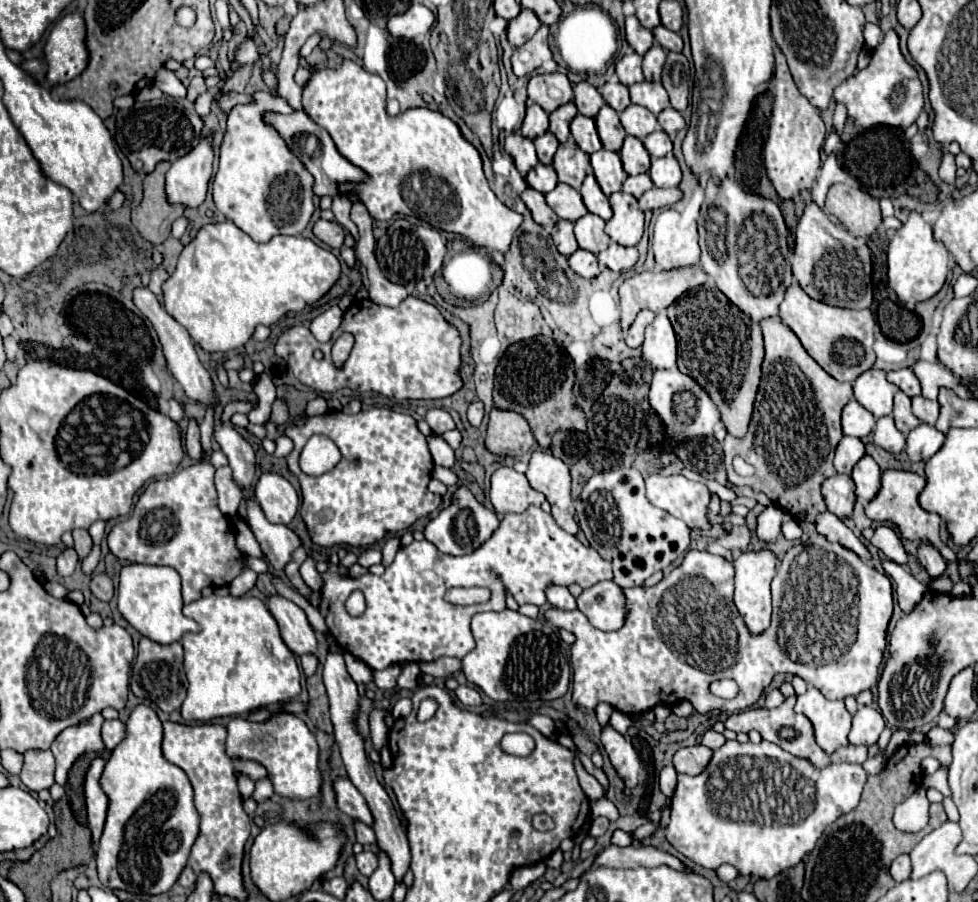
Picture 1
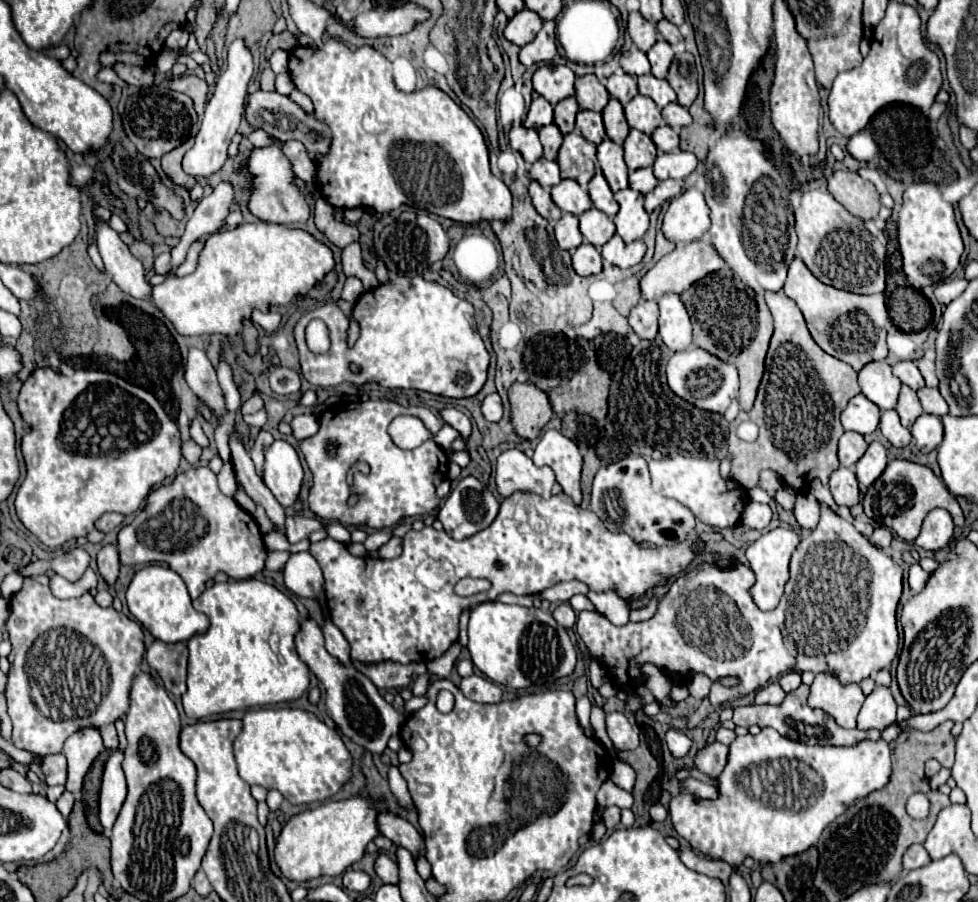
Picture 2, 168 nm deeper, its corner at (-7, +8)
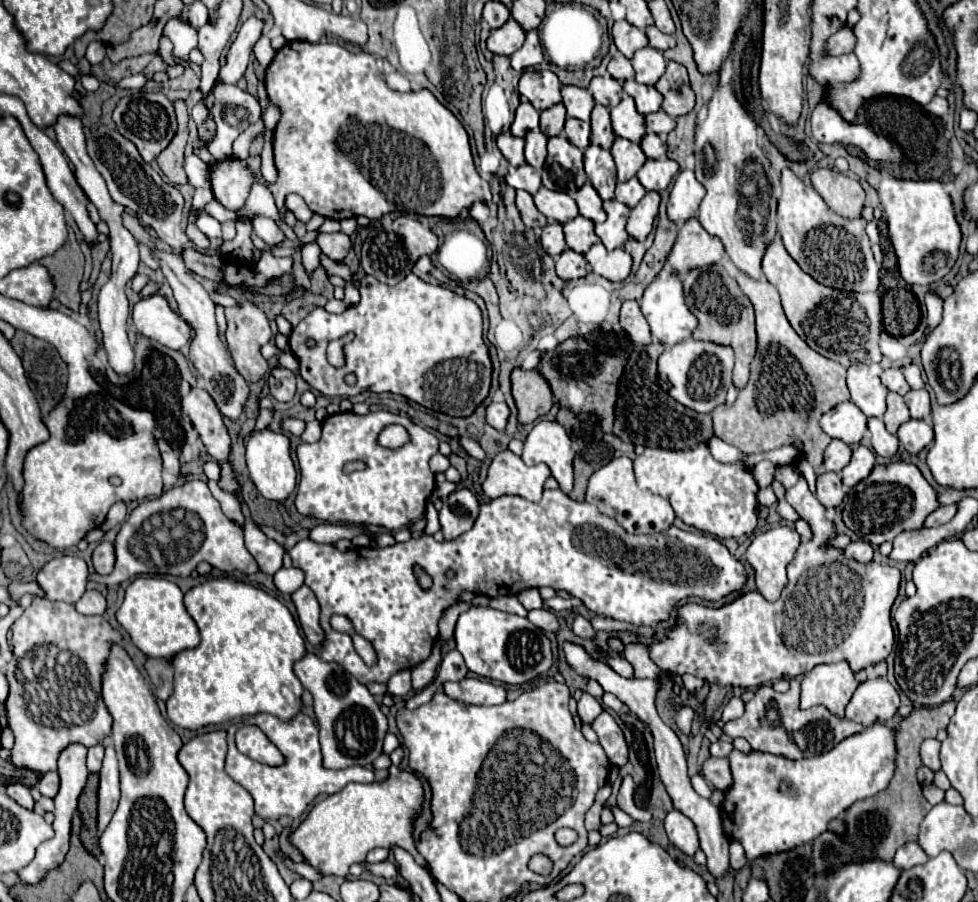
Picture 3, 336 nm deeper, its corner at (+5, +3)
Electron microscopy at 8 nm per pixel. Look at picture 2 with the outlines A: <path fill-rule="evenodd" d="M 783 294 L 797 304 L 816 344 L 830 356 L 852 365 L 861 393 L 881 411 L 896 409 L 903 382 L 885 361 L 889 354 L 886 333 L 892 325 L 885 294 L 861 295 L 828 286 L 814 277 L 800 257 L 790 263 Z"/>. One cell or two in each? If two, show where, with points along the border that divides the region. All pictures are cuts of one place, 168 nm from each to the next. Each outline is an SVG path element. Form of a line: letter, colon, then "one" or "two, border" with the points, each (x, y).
A: two, border (884, 361), (869, 361), (859, 373)

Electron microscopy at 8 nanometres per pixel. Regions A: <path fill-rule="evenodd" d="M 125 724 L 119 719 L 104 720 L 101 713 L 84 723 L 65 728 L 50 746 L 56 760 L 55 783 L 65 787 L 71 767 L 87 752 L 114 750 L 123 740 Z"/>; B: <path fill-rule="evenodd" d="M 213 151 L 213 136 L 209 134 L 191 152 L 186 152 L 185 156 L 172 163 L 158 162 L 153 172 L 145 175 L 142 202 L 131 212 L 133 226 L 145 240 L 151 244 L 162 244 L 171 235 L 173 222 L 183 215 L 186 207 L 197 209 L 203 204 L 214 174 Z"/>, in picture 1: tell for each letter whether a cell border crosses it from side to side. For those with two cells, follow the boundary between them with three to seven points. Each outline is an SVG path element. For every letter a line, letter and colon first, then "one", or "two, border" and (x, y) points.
A: two, border (104, 720), (101, 724), (100, 737), (101, 743), (105, 748)
B: two, border (171, 163), (165, 173), (166, 196), (171, 202), (183, 203), (186, 206)

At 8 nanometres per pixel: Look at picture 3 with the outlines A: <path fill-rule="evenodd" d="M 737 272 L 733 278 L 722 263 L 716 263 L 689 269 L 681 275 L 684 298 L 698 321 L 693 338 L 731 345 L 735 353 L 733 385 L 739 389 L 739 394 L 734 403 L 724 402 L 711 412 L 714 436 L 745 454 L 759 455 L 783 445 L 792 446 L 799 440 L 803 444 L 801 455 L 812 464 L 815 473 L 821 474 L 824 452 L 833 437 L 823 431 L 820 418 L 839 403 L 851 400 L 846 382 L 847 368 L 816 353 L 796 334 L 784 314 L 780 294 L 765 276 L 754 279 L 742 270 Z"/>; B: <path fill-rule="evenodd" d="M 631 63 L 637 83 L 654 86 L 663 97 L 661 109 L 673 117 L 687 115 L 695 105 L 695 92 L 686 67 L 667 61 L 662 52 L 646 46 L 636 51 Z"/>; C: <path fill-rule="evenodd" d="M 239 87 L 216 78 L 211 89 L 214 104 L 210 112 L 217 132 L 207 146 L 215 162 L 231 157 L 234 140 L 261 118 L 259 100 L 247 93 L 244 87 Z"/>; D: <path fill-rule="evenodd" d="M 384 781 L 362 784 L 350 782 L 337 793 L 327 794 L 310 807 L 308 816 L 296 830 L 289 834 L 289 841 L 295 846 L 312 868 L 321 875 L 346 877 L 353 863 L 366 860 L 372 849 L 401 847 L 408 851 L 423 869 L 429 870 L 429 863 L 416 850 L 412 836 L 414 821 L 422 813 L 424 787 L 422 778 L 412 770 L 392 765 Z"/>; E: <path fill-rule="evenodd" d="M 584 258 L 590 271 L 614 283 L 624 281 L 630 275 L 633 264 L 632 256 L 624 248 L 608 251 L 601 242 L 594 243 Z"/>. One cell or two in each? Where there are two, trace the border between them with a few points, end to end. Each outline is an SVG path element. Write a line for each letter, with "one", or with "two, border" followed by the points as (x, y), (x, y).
A: two, border (735, 278), (752, 305), (756, 334), (756, 349), (750, 363), (748, 380), (739, 390)
B: two, border (667, 61), (665, 70), (652, 85)
C: one
D: one
E: one

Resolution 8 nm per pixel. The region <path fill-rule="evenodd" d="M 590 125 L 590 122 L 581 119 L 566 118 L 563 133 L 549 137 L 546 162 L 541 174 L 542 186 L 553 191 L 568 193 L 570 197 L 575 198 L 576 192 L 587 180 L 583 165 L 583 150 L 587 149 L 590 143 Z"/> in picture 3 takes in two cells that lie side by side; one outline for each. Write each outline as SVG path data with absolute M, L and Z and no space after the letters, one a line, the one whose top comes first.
M566 118L563 134L572 145L585 150L590 143L590 125L590 122L581 121L581 119Z
M563 133L549 137L546 162L541 174L542 186L568 193L570 197L575 198L576 192L586 180L583 150L572 145Z

